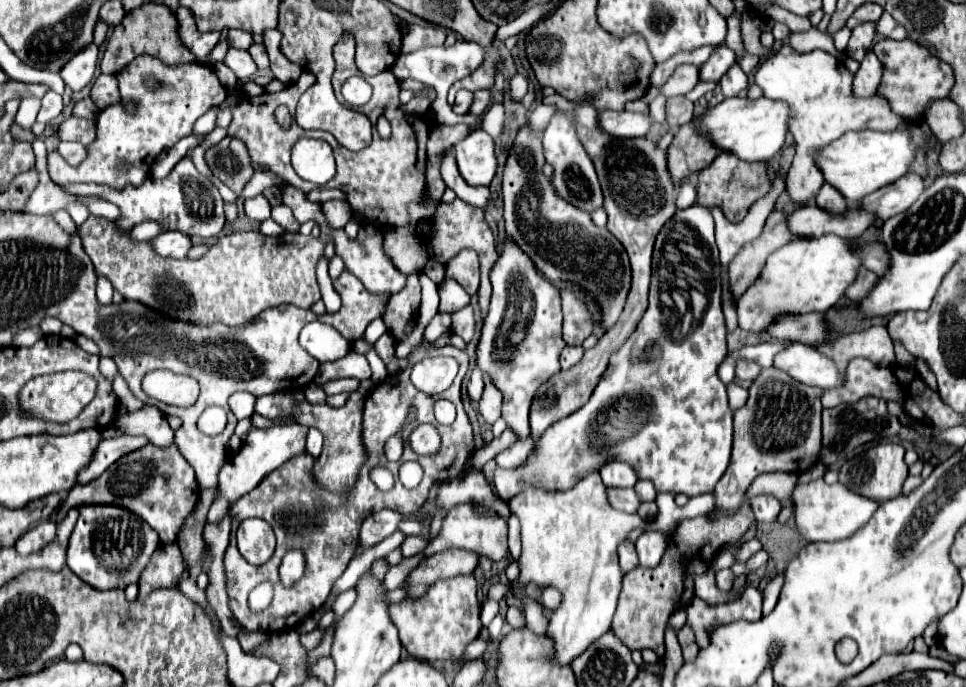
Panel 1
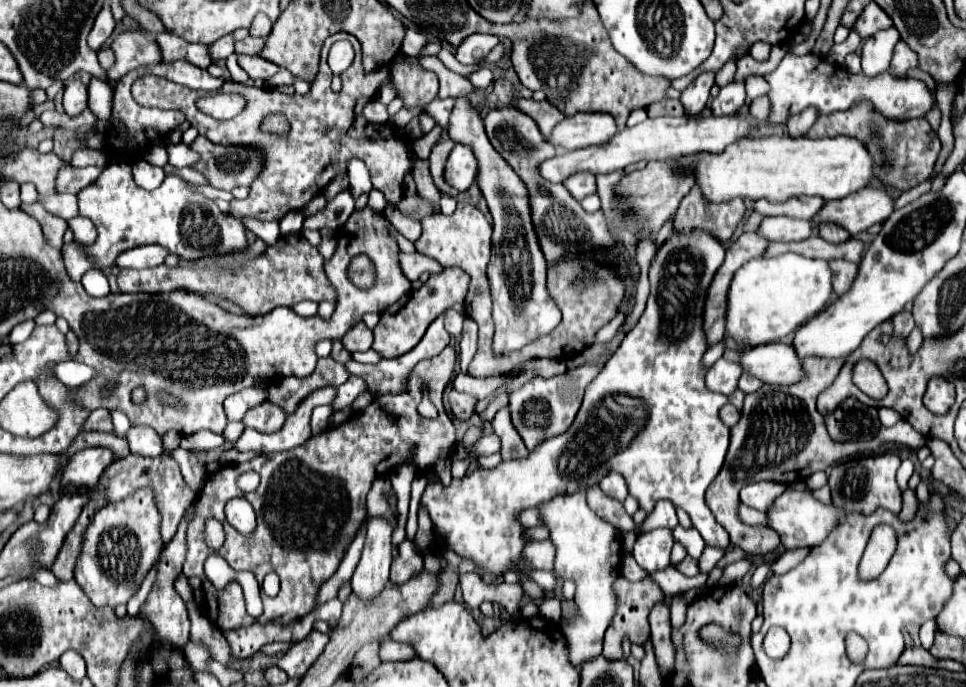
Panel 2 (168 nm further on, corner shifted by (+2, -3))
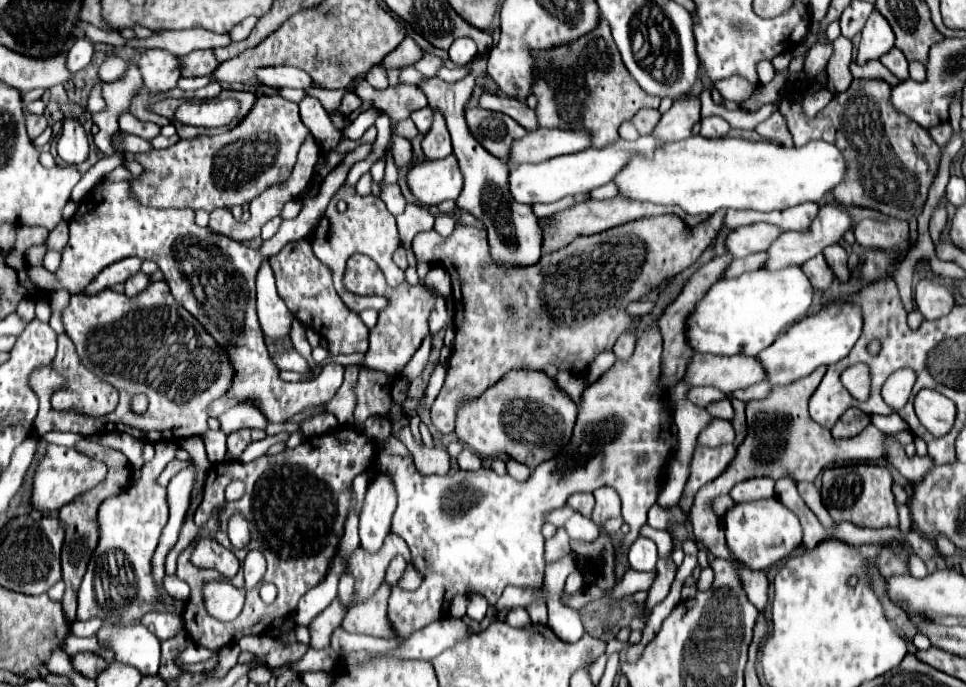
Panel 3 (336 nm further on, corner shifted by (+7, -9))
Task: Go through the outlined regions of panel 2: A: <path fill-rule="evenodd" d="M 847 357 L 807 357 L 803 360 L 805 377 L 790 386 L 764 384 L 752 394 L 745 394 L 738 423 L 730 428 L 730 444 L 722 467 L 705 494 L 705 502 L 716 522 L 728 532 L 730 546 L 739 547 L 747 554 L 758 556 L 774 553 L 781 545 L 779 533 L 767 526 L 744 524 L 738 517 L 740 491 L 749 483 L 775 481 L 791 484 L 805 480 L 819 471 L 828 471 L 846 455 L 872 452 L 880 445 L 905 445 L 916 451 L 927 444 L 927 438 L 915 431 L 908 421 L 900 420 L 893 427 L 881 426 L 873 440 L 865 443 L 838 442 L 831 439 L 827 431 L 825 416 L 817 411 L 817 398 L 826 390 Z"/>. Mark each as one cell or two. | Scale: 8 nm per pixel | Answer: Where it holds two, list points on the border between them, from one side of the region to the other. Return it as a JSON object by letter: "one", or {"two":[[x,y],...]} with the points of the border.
{"A":"one"}

